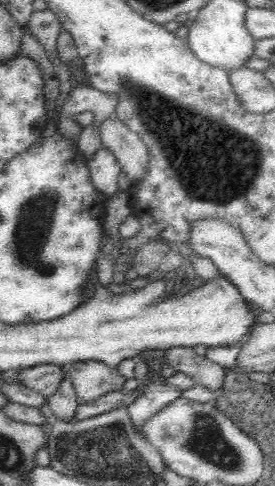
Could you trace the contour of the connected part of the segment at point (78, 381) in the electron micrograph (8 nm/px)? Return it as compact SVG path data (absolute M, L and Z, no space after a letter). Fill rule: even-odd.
M95 360L75 362L69 365L69 370L79 404L93 402L107 392L121 390L126 380L118 368L110 368Z

